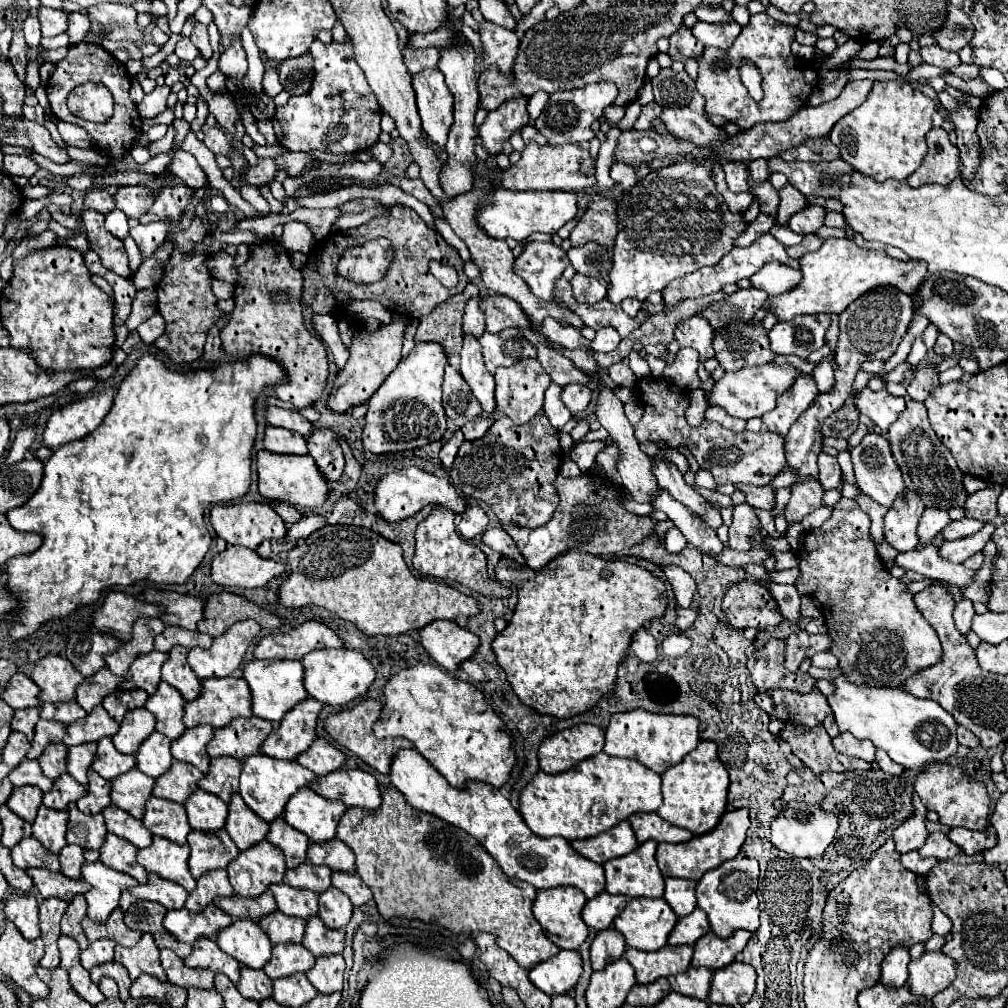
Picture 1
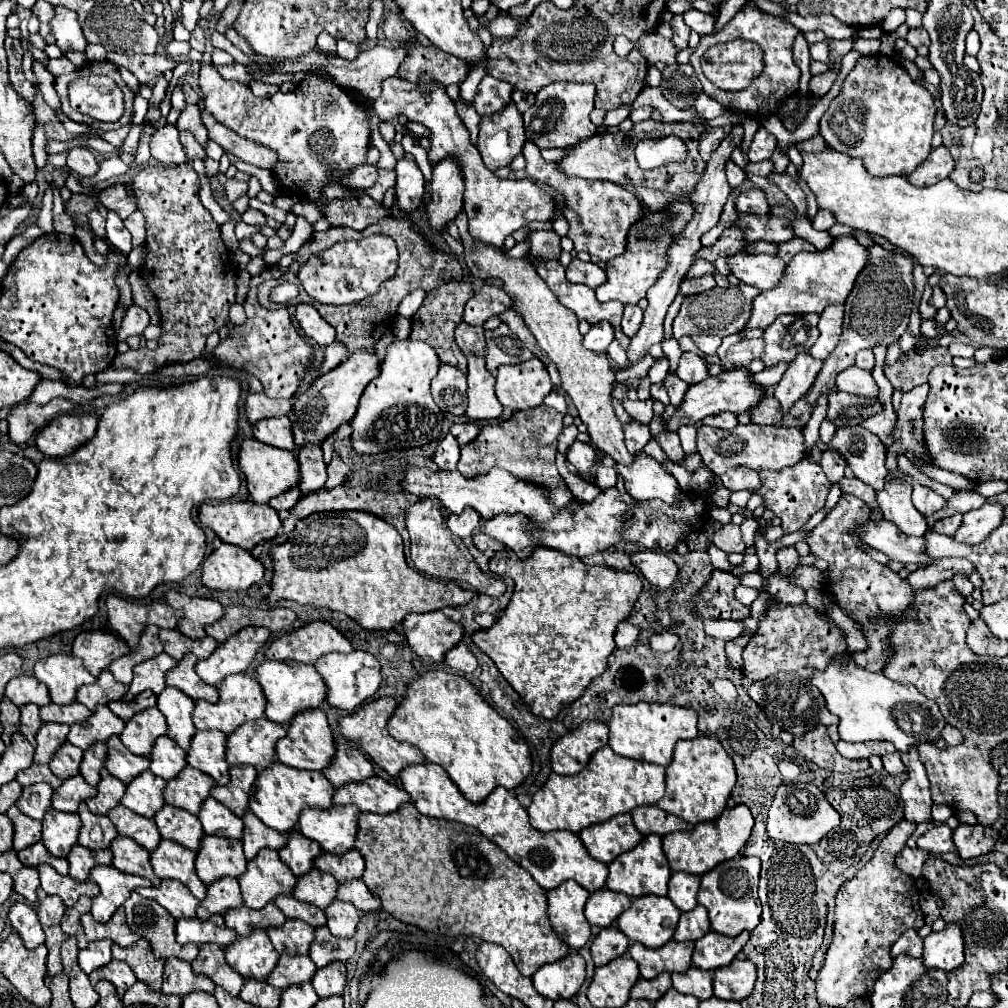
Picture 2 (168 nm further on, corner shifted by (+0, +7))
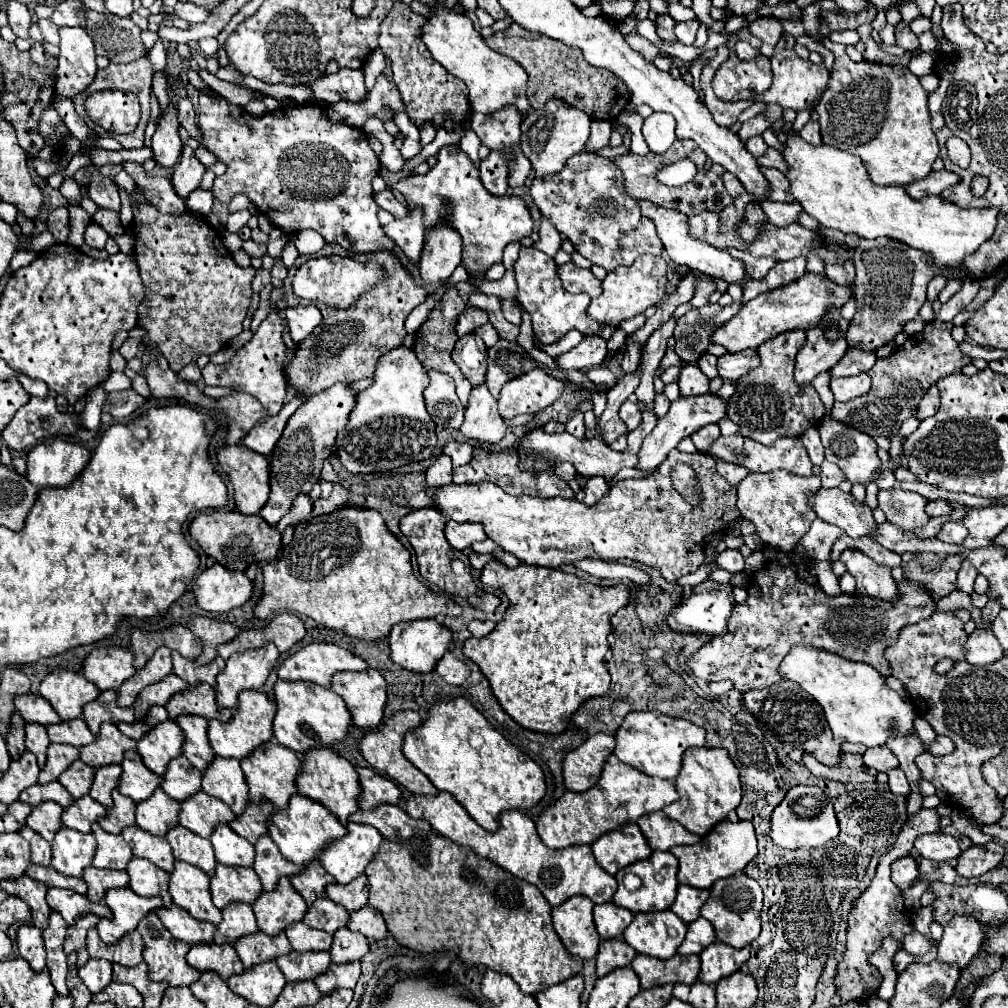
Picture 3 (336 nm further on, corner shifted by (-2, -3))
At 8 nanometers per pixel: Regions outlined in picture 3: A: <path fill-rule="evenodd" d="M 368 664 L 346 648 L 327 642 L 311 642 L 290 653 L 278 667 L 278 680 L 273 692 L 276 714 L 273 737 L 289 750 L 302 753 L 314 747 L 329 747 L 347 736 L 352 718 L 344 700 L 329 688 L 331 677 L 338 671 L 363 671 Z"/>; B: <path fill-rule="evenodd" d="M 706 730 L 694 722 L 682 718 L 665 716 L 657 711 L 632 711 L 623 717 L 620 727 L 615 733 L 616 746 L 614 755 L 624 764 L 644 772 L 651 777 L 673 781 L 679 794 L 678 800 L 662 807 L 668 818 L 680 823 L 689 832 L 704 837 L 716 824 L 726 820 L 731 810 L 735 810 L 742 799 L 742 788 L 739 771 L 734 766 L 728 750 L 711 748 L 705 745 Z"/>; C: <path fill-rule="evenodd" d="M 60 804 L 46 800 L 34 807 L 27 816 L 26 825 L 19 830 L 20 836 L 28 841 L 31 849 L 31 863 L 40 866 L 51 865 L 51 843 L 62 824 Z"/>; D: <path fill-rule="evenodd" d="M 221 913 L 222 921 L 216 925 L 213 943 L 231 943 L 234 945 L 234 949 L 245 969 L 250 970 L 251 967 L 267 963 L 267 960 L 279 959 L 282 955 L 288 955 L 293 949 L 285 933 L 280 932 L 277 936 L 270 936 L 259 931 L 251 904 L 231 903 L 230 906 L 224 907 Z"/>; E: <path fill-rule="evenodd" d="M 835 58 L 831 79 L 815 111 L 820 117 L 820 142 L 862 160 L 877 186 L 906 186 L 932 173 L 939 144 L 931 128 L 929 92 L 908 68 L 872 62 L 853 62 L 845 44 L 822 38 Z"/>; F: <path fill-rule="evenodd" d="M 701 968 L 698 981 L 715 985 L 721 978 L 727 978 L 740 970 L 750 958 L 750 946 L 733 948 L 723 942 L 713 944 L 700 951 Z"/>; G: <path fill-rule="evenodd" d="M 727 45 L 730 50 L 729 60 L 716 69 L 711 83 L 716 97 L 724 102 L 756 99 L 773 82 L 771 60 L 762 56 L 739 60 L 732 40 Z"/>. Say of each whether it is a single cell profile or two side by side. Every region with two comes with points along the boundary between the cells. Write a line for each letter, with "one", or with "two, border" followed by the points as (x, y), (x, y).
A: two, border (279, 679), (301, 679), (305, 682), (318, 683), (321, 686), (328, 687)
B: two, border (705, 746), (688, 747), (682, 753), (679, 772), (675, 776), (674, 781)
C: two, border (26, 825), (38, 833), (50, 843)
D: two, border (259, 931), (241, 935), (232, 944)
E: one
F: one
G: one

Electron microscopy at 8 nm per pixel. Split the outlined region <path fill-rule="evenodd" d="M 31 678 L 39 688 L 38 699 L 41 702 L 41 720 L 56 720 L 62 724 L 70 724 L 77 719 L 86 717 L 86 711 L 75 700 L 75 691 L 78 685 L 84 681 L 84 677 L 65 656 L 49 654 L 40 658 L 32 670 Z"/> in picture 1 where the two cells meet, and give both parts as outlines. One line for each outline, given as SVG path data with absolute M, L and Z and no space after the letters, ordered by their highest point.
M49 654L34 666L31 678L38 685L41 703L60 703L75 700L75 691L84 681L65 656Z
M76 700L60 703L41 703L41 720L56 720L62 724L70 724L77 719L86 717L86 715L86 711L76 703Z

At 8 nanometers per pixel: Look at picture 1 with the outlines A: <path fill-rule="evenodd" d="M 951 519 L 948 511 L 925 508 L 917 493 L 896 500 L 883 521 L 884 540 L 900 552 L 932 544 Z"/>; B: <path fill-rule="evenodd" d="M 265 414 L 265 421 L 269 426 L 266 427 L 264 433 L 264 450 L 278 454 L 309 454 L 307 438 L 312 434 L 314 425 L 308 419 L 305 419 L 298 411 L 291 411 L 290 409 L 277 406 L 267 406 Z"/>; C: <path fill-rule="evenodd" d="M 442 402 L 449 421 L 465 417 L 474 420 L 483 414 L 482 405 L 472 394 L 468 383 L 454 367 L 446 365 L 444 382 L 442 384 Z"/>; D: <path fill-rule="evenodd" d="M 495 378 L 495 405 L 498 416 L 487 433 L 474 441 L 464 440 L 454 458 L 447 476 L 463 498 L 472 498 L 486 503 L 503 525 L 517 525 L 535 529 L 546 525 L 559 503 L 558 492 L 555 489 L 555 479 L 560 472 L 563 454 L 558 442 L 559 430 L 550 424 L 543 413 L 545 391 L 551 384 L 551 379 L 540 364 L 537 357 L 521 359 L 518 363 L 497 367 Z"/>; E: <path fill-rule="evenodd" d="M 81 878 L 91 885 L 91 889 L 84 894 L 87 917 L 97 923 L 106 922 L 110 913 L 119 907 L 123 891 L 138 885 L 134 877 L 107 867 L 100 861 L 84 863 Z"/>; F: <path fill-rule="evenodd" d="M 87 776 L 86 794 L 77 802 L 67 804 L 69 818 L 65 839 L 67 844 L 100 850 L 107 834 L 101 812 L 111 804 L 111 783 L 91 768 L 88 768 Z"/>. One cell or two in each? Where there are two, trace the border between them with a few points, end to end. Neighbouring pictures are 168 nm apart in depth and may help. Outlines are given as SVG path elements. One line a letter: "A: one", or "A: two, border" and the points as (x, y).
A: two, border (925, 508), (916, 526), (916, 537), (919, 546)
B: two, border (269, 426), (281, 426), (298, 432), (306, 438)
C: one
D: two, border (542, 412), (537, 413), (523, 424), (516, 424), (507, 416), (498, 415)
E: one
F: two, border (75, 802), (74, 804), (86, 814), (100, 814)

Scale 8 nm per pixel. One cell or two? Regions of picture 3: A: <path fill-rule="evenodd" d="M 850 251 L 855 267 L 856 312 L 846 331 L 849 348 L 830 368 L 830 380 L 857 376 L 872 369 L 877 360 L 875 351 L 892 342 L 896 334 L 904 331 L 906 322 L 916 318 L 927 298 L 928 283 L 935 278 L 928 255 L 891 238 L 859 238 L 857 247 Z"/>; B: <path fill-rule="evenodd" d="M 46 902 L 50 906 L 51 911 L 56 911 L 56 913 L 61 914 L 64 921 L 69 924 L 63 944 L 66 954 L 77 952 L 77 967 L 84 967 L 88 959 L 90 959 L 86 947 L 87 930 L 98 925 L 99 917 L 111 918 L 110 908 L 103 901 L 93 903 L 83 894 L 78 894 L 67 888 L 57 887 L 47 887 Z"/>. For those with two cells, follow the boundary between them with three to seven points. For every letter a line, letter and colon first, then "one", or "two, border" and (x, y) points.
A: two, border (849, 346), (855, 345), (868, 351), (874, 351)
B: two, border (98, 917), (88, 912), (69, 925)

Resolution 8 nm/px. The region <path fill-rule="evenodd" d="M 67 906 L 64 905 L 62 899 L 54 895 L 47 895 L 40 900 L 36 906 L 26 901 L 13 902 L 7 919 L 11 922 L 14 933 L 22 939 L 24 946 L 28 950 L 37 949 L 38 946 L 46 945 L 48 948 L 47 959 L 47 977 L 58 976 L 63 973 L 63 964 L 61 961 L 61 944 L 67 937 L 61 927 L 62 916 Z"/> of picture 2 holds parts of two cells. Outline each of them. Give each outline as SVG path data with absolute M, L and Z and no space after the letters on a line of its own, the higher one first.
M47 895L36 904L38 919L45 935L45 945L48 948L47 977L63 973L61 944L67 935L62 930L61 920L66 908L62 899L54 895Z
M26 901L13 902L9 910L7 919L11 922L14 933L22 939L28 950L45 945L45 935L36 906Z

